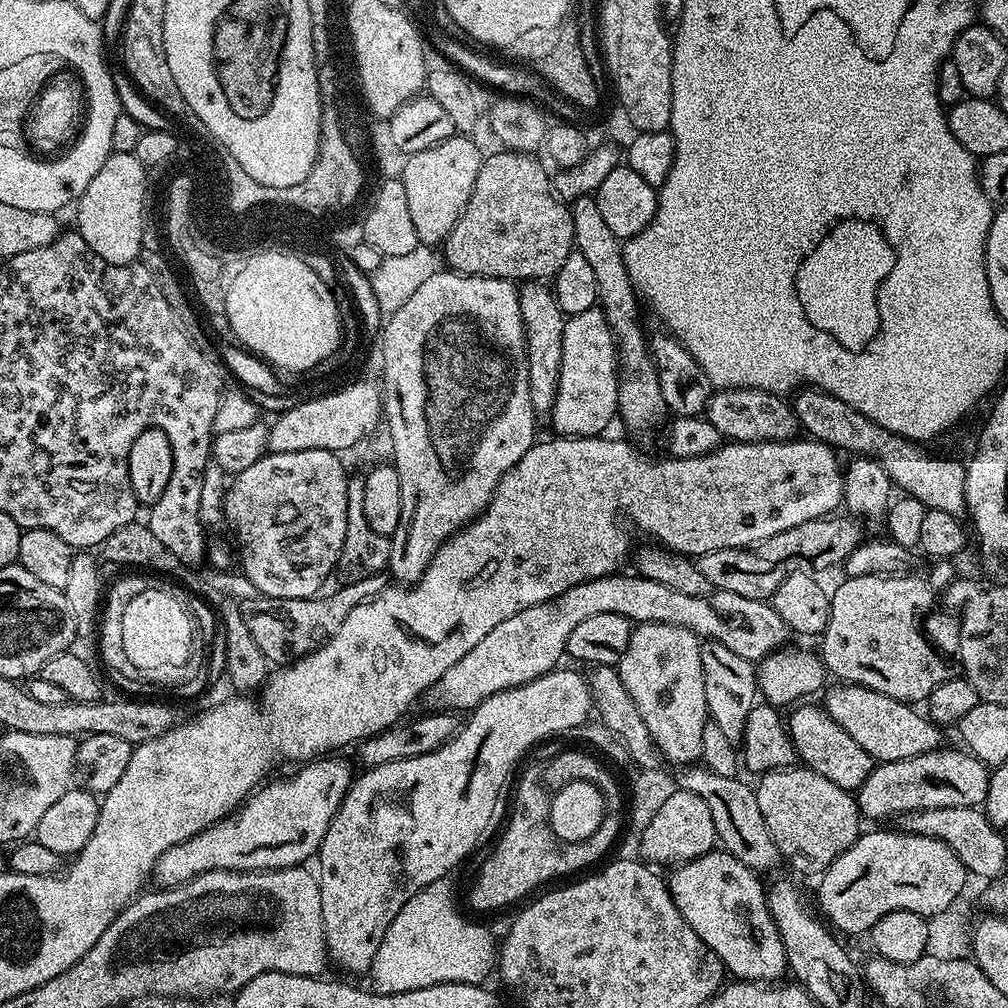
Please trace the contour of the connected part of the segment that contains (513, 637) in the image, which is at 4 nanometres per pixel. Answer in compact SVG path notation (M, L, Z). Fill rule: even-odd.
M613 574L570 586L566 594L553 600L530 606L514 618L506 618L499 626L494 626L470 654L454 662L434 686L425 690L422 704L433 712L467 713L476 708L486 698L502 690L510 690L553 671L565 659L568 639L573 630L586 618L594 614L622 614L636 624L669 624L682 626L700 637L701 641L717 640L741 658L761 662L767 656L783 649L789 643L790 633L786 622L778 618L767 600L741 598L729 592L709 591L706 596L682 594L662 582L654 582L639 574L624 576Z

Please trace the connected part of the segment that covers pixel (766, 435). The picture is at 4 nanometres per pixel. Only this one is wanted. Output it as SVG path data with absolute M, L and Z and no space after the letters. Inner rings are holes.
M721 388L713 391L706 418L725 441L757 444L767 440L795 440L801 431L796 409L783 395L757 388Z

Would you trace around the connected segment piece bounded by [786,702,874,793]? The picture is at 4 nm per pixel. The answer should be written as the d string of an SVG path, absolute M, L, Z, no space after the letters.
M812 702L793 707L786 716L788 733L796 747L799 763L822 774L822 778L834 782L834 786L855 793L864 785L866 778L870 778L874 767L872 756L866 754L866 750L862 750L862 746L858 746L858 742L854 742L854 738L850 738L850 734L846 734L846 730L842 730L842 726L838 726L838 722L834 722L823 707L816 705L815 708L808 703Z

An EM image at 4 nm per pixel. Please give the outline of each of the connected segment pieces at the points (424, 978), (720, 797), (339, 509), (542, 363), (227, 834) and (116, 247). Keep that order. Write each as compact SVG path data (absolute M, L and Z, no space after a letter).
M442 879L418 890L418 894L398 910L398 918L390 922L390 930L386 930L386 938L382 938L378 954L374 954L370 973L370 979L376 983L373 984L375 991L380 995L422 990L439 984L483 985L491 972L493 975L498 960L497 937L495 940L490 929L467 920L456 909L448 883L447 879Z
M703 766L681 767L674 777L679 791L698 794L706 800L717 839L732 857L757 874L765 874L783 863L783 856L770 838L769 828L759 809L756 791L750 784L748 786L737 777L714 774L714 770Z
M298 450L297 452L268 452L260 457L254 466L242 470L236 476L231 477L228 493L224 496L224 508L222 516L232 527L232 532L236 535L236 540L240 543L238 548L238 564L241 564L243 576L250 580L260 591L261 596L270 598L310 598L321 591L324 579L328 575L333 575L336 563L342 550L342 542L346 542L346 490L348 489L349 473L344 472L340 465L341 457L334 452L326 450Z
M524 282L519 285L520 309L524 323L528 354L528 381L530 382L530 402L537 414L551 413L552 404L556 401L560 363L562 362L562 338L564 321L558 302L551 287L540 282Z
M332 754L327 758L309 760L303 766L297 767L300 769L296 776L288 776L285 780L276 780L273 784L265 783L257 787L239 808L224 819L203 828L197 836L191 836L178 846L170 846L166 854L156 859L155 879L160 879L161 885L175 886L193 880L204 872L265 872L271 868L294 868L308 862L304 860L311 856L313 859L319 853L322 838L326 838L326 830L330 830L330 822L338 814L354 779L351 766L338 757L339 755Z
M113 152L102 162L102 170L94 174L90 186L80 195L76 208L76 224L81 238L111 264L135 264L144 240L144 199L148 196L146 169L140 165L135 152Z

